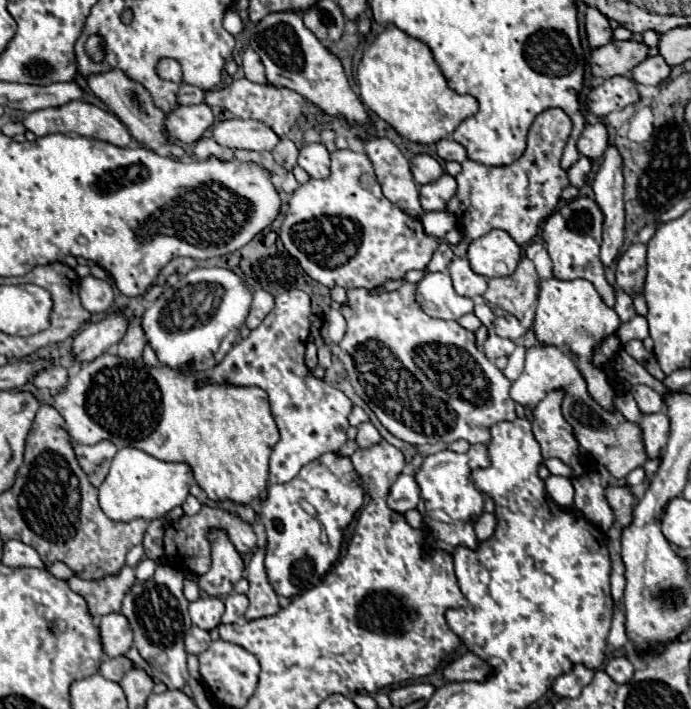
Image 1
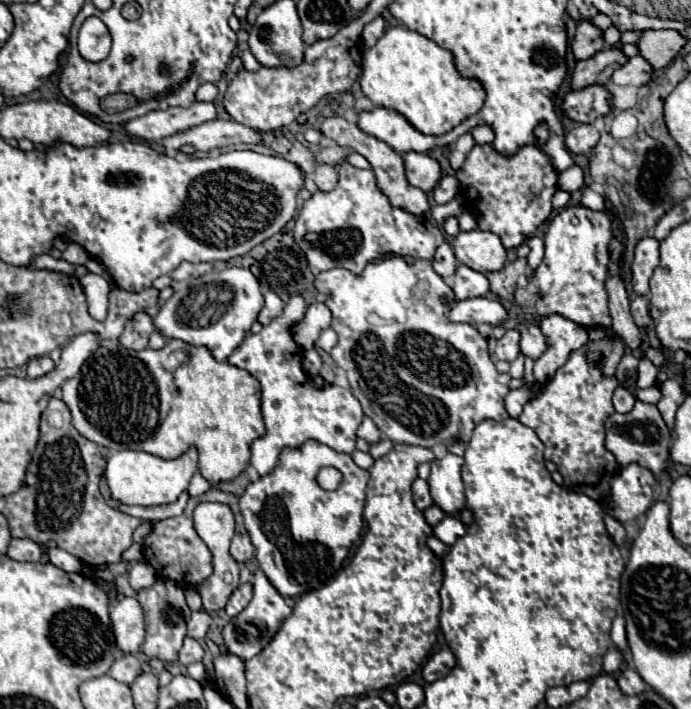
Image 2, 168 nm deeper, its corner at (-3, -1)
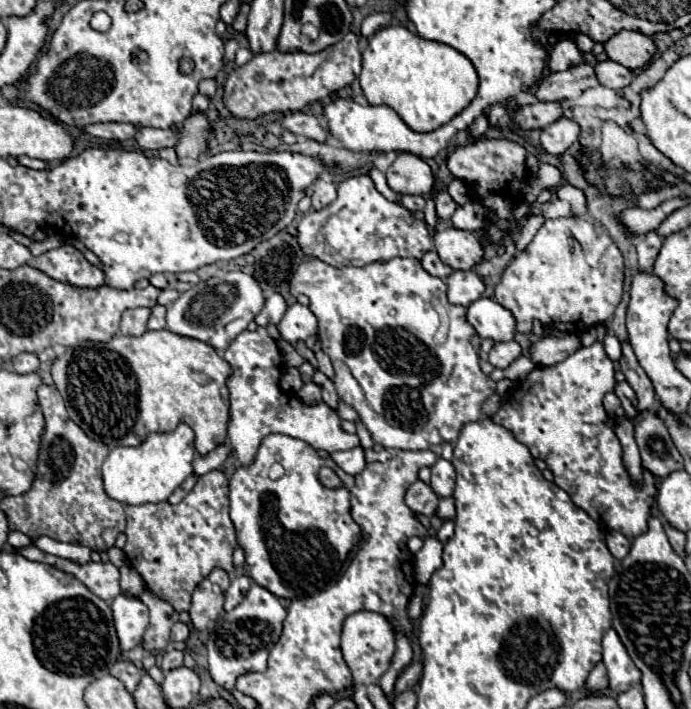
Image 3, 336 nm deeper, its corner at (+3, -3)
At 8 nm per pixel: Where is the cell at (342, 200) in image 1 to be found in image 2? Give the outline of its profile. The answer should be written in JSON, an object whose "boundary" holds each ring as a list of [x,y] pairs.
{"boundary":[[[340,163],[340,181],[336,189],[322,193],[316,191],[310,201],[304,203],[296,225],[294,239],[304,251],[314,275],[332,267],[344,267],[352,273],[362,269],[380,257],[402,255],[414,259],[432,259],[438,245],[444,243],[440,227],[428,225],[426,217],[410,215],[394,207],[388,197],[378,189],[372,169],[356,169],[350,163]]]}

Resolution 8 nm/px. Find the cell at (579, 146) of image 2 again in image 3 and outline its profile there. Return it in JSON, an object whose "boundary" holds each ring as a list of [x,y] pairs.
{"boundary":[[[568,117],[558,119],[556,123],[542,129],[540,143],[552,155],[562,155],[574,141],[580,137],[580,125]]]}

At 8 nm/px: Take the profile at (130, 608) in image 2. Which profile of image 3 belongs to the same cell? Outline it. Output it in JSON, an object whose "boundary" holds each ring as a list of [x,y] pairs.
{"boundary":[[[120,593],[112,601],[112,615],[120,639],[120,649],[128,653],[142,643],[142,635],[148,627],[148,607],[138,597]]]}

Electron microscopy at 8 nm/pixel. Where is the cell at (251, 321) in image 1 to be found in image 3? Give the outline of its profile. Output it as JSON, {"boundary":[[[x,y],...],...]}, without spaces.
{"boundary":[[[274,293],[274,295],[270,295],[270,297],[266,299],[264,309],[256,315],[254,321],[256,321],[258,325],[262,325],[262,327],[266,327],[268,323],[274,323],[274,325],[276,325],[276,323],[282,319],[284,311],[286,311],[286,301],[282,299],[282,295]]]}

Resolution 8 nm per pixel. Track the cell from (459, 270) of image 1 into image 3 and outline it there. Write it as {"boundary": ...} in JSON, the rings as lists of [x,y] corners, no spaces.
{"boundary":[[[454,271],[448,279],[448,301],[454,305],[470,305],[484,293],[484,283],[474,271]]]}

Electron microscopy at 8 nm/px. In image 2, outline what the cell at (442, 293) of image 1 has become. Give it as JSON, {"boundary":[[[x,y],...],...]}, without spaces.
{"boundary":[[[486,297],[456,301],[454,309],[450,311],[450,321],[462,321],[470,325],[488,323],[494,327],[494,325],[502,325],[506,319],[508,319],[508,313],[502,307],[502,303]]]}

